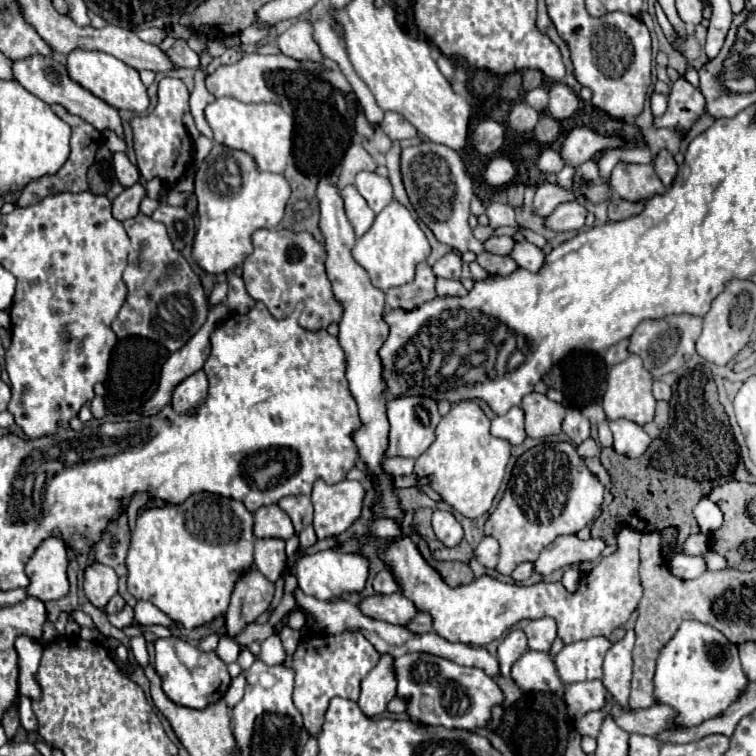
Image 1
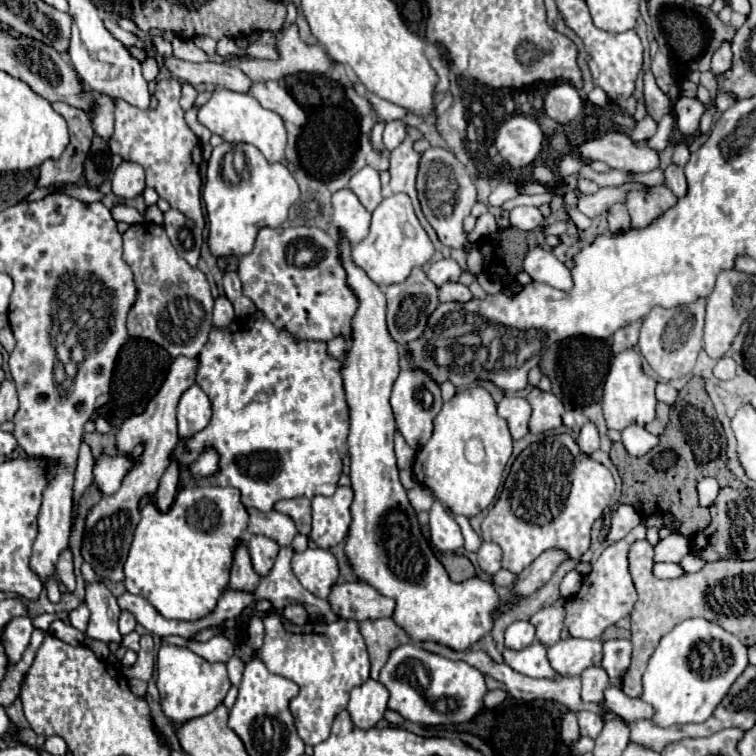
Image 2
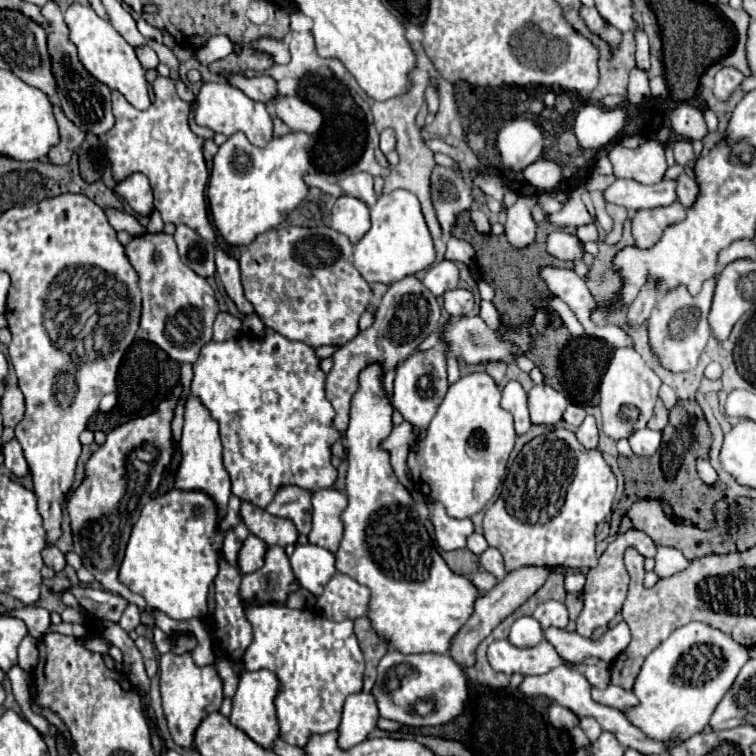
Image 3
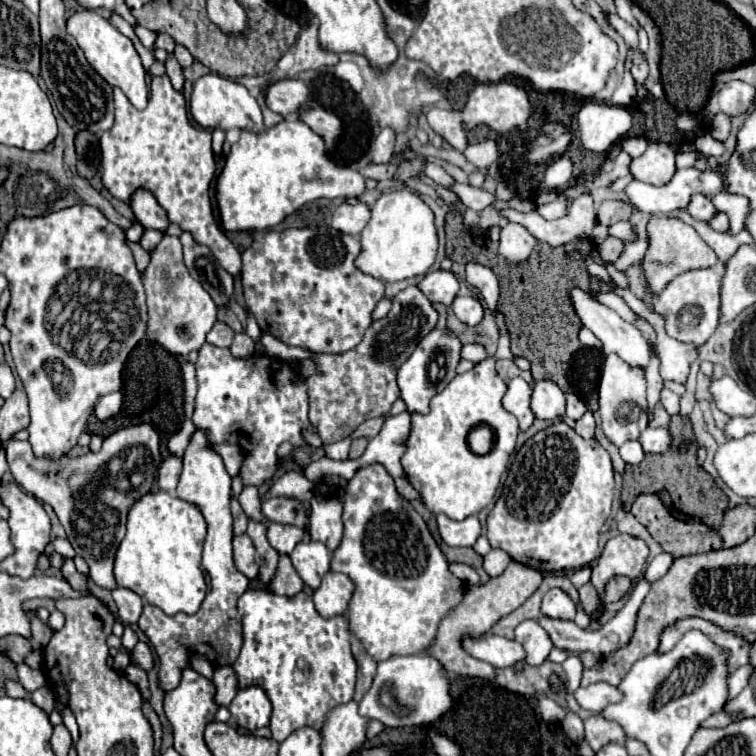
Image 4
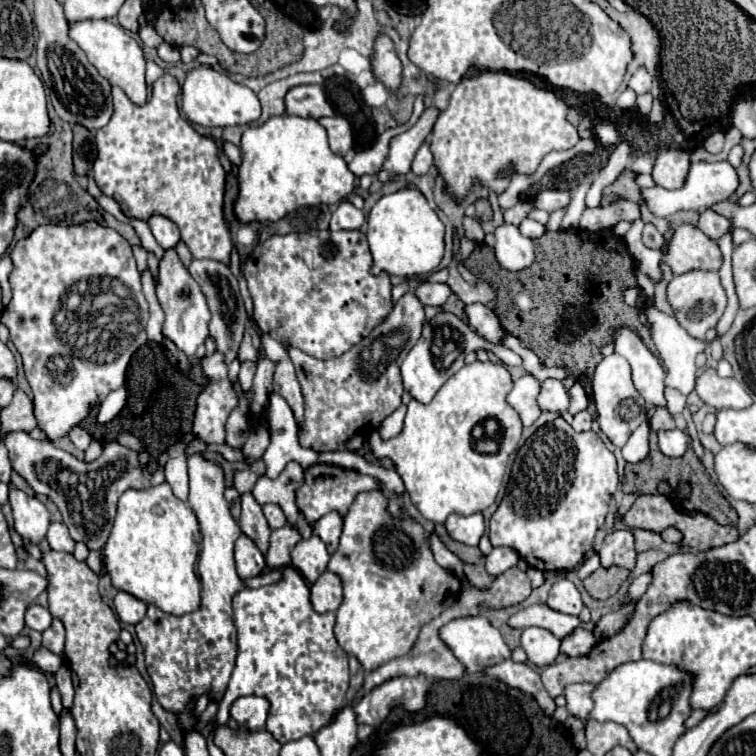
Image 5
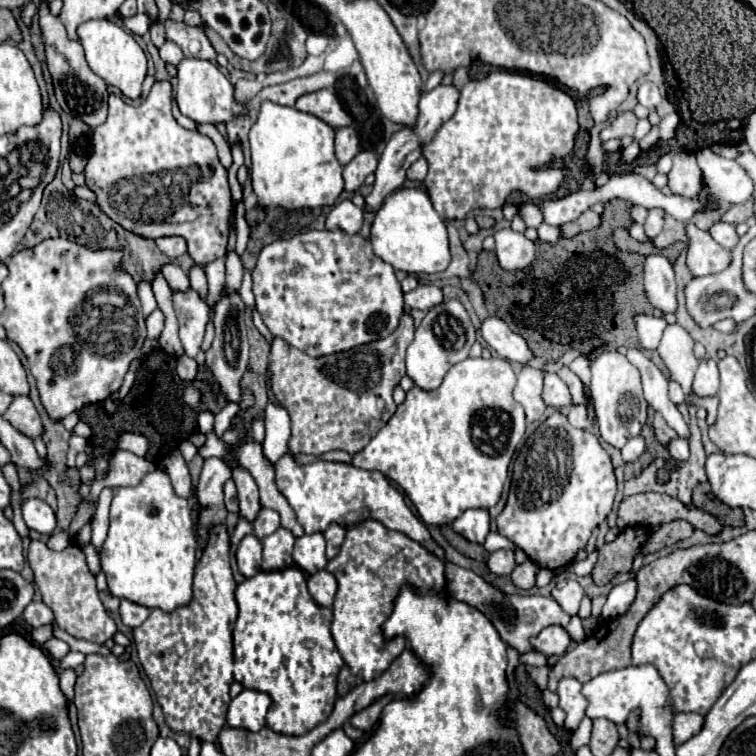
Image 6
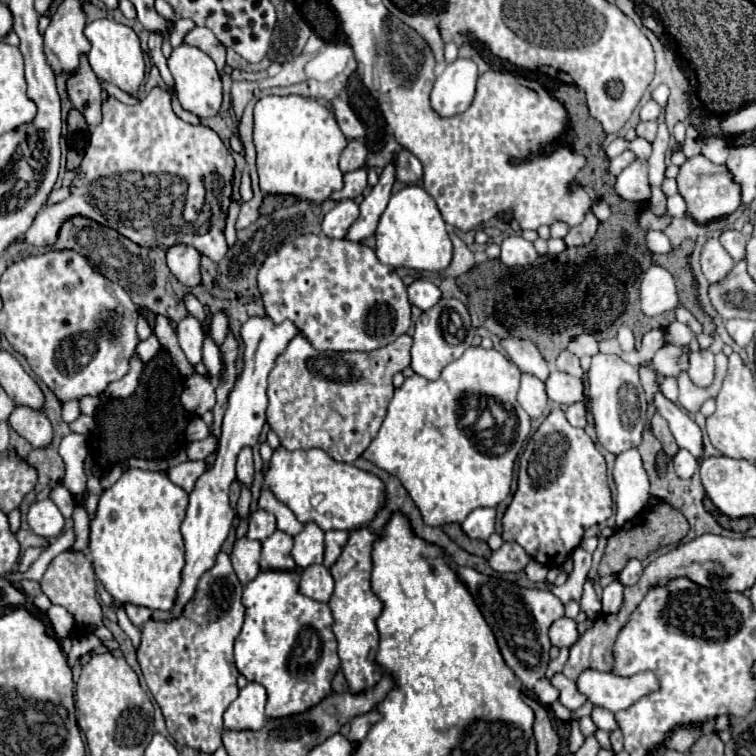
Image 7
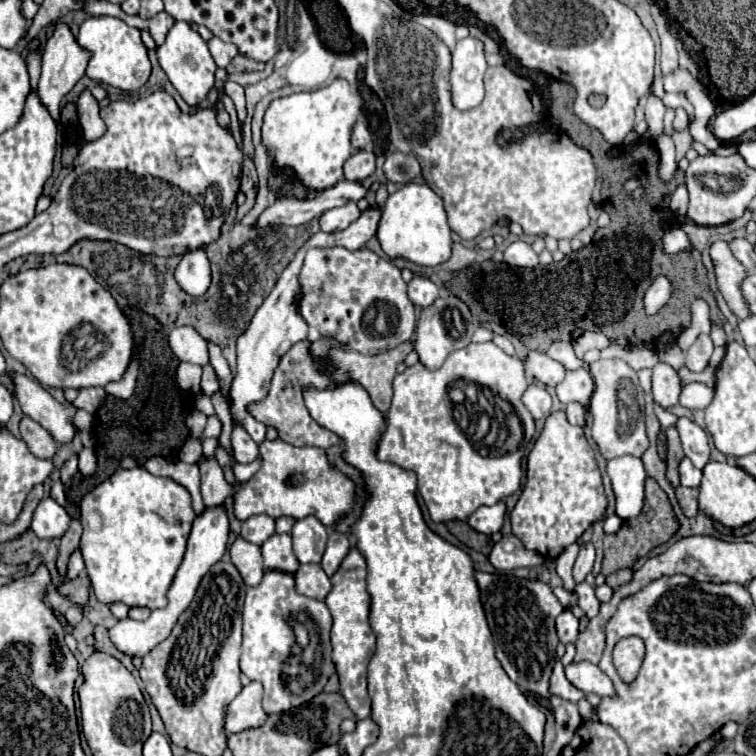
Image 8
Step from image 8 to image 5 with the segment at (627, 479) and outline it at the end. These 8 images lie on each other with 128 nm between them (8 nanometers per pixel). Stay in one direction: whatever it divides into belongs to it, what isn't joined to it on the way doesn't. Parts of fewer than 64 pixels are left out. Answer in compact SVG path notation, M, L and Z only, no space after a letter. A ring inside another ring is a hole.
M654 406L648 408L646 420L640 424L640 428L630 436L630 440L622 446L622 456L630 464L638 464L648 456L648 436L650 436L650 418L654 414Z

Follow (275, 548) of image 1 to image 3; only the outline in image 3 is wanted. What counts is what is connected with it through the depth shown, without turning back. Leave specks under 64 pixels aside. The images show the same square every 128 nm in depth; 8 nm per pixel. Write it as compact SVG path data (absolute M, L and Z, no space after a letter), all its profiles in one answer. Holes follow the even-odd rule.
M248 536L242 550L240 550L240 556L238 556L238 568L248 574L248 572L256 572L264 566L264 554L266 554L268 546L264 540L260 540L258 536Z

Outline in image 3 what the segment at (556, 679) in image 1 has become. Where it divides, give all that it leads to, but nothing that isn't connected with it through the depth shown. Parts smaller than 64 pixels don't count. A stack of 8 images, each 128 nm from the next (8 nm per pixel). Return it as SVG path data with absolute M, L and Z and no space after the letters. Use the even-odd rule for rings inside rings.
M494 640L488 646L488 662L494 670L504 674L546 674L562 664L556 650L542 640L532 648L516 648L508 640Z

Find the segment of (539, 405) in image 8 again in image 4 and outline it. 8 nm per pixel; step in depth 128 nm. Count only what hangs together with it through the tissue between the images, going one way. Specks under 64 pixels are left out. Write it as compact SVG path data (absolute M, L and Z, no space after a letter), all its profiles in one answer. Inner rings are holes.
M516 376L508 382L508 392L502 400L504 408L518 418L522 432L528 430L534 422L534 414L530 410L530 394L532 394L532 386L526 380L522 380L520 376Z

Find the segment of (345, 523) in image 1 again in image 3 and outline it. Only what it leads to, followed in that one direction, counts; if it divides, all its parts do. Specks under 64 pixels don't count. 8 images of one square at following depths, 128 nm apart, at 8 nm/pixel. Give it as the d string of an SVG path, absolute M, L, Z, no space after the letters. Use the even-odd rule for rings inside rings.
M318 490L312 496L312 530L308 534L310 544L336 552L342 540L342 520L340 514L348 506L348 498L342 490Z

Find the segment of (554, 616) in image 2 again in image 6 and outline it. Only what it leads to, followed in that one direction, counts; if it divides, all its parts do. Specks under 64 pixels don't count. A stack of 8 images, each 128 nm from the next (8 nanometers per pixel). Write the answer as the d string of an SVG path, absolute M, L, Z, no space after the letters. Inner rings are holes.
M564 578L564 580L556 582L550 596L560 604L560 608L568 616L576 616L580 602L582 602L582 586L572 578Z

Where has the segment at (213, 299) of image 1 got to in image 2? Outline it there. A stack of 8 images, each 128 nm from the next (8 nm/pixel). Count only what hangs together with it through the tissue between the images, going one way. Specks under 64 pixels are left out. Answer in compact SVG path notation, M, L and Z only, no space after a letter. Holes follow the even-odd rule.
M216 296L214 298L214 326L216 328L226 328L234 320L234 308L228 302L226 296Z

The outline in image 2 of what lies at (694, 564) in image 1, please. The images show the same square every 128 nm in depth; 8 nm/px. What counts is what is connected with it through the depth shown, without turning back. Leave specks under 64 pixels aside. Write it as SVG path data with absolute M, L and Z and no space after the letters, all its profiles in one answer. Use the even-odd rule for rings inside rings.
M656 564L654 574L656 574L658 578L678 578L678 576L682 576L682 574L686 574L686 572L682 570L680 564Z

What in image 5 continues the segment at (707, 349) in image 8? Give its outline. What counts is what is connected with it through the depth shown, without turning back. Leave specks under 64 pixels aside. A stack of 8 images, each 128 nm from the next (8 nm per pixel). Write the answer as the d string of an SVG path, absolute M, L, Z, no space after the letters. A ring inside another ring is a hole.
M706 368L696 380L696 392L706 404L714 406L716 410L744 410L752 406L750 394L736 378L720 378L712 368Z

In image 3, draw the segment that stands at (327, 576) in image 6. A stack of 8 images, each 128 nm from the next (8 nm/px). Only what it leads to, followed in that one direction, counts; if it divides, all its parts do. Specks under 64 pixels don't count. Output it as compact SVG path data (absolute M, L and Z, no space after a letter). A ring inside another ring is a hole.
M334 574L324 586L316 606L328 620L362 618L370 610L370 590L346 574Z

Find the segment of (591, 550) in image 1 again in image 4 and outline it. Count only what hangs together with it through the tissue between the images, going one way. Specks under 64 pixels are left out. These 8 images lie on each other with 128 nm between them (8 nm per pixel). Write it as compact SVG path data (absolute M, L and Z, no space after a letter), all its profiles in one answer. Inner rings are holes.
M510 562L510 566L498 578L490 578L482 586L470 586L466 590L466 596L464 596L462 604L458 608L454 608L440 622L438 636L436 636L436 644L434 644L434 648L430 648L430 654L444 664L444 668L446 668L448 674L492 678L494 676L494 666L490 666L488 662L482 662L482 660L472 658L464 650L462 642L464 642L464 638L482 638L484 634L488 634L490 628L500 618L508 616L518 606L522 606L538 590L540 582L542 582L542 574L538 570L532 570L530 566L524 566L524 564L518 564L518 562Z

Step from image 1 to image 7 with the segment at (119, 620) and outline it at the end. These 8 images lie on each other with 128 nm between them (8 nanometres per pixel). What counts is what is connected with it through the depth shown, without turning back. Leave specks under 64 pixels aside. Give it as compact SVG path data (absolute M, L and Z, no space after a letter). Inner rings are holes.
M126 604L126 614L128 614L130 622L140 628L146 620L150 620L152 610L150 608L144 608L144 606L136 606L136 604Z

